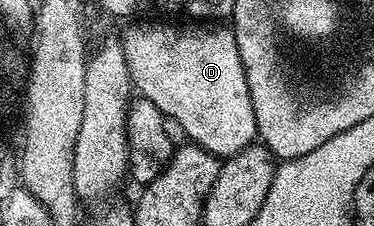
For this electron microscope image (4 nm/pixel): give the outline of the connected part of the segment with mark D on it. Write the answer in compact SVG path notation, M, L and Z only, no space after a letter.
M137 24L123 35L125 57L129 67L132 87L155 106L170 121L173 120L186 132L192 143L206 148L212 156L228 158L258 139L255 110L251 106L251 94L247 90L247 78L243 62L239 58L239 46L229 26L193 26L180 28L177 24Z

